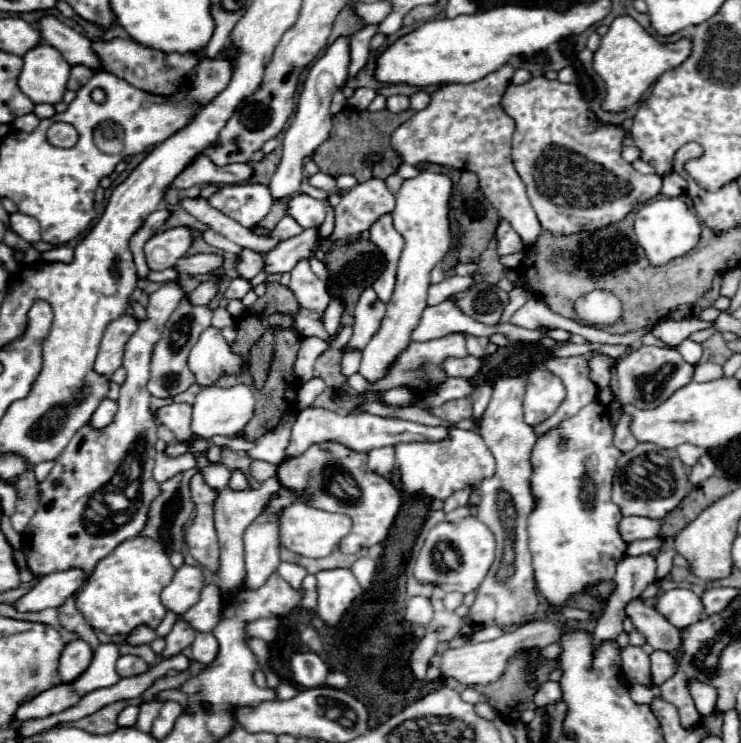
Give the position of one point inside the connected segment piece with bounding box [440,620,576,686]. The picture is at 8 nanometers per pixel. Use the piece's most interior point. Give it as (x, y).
(481, 663)

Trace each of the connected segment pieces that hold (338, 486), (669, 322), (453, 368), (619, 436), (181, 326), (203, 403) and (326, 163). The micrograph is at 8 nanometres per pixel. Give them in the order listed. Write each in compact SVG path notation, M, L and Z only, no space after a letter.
M316 444L298 458L286 458L278 466L278 478L282 486L300 492L308 506L352 518L352 530L340 542L340 550L346 554L380 544L400 508L400 492L386 478L366 472L366 454L352 452L340 444Z
M690 316L690 318L682 318L682 320L674 320L674 318L662 318L662 322L654 324L654 330L652 334L668 344L668 346L678 346L682 340L686 340L688 336L692 336L694 332L698 330L706 330L710 328L714 322L706 322L706 320L700 320L696 316Z
M466 356L464 360L448 358L444 362L444 370L448 376L462 376L462 378L474 378L482 368L482 360L476 356Z
M622 412L622 418L618 420L614 428L614 444L622 452L630 452L638 444L638 440L630 434L630 414L628 412Z
M184 294L180 300L178 308L172 312L170 320L164 326L162 338L154 346L152 352L152 362L150 362L150 380L148 380L148 392L158 396L158 398L170 398L182 390L186 390L192 382L194 376L186 366L186 358L202 330L206 330L212 324L212 308L210 306L194 306L190 302L190 294Z
M238 384L232 388L202 388L192 406L192 438L214 438L214 436L234 436L244 430L254 414L254 394L248 386Z
M342 110L334 114L334 126L330 138L310 156L320 172L326 172L330 176L340 174L354 174L358 182L366 182L370 178L388 178L398 172L398 166L402 164L402 158L396 150L390 146L390 134L406 122L406 118L412 118L414 110L404 110L400 114L392 114L388 110L382 112L356 112L356 110Z

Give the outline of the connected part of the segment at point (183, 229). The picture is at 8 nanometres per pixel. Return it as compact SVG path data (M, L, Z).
M178 226L160 234L154 234L144 246L146 260L150 270L164 270L164 268L174 268L176 260L186 256L192 240L194 240L194 230L190 226Z

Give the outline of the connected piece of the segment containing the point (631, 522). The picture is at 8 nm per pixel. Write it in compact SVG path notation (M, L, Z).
M628 516L628 518L622 518L620 522L620 532L626 542L656 538L660 528L662 528L662 520L654 522L652 518L642 518L642 516Z

